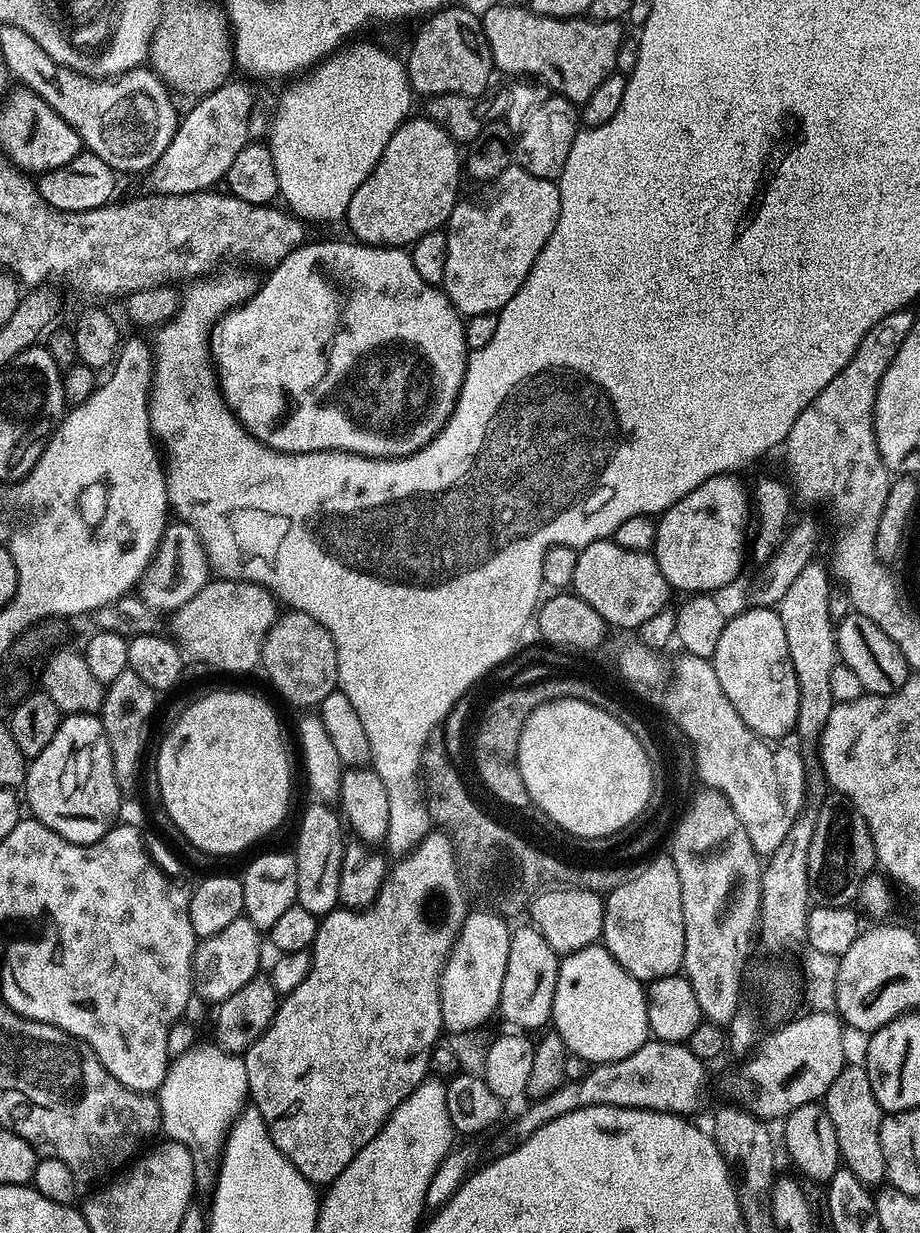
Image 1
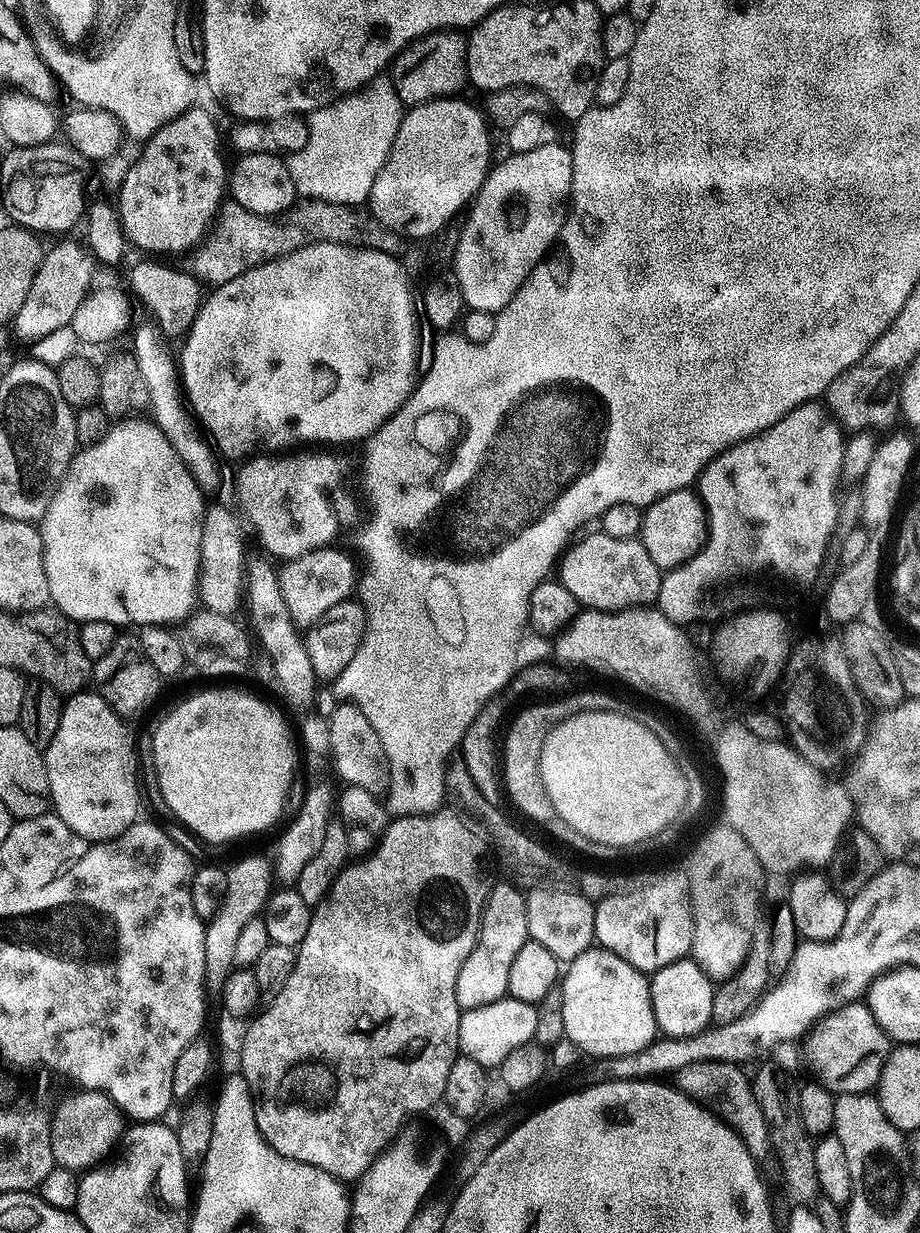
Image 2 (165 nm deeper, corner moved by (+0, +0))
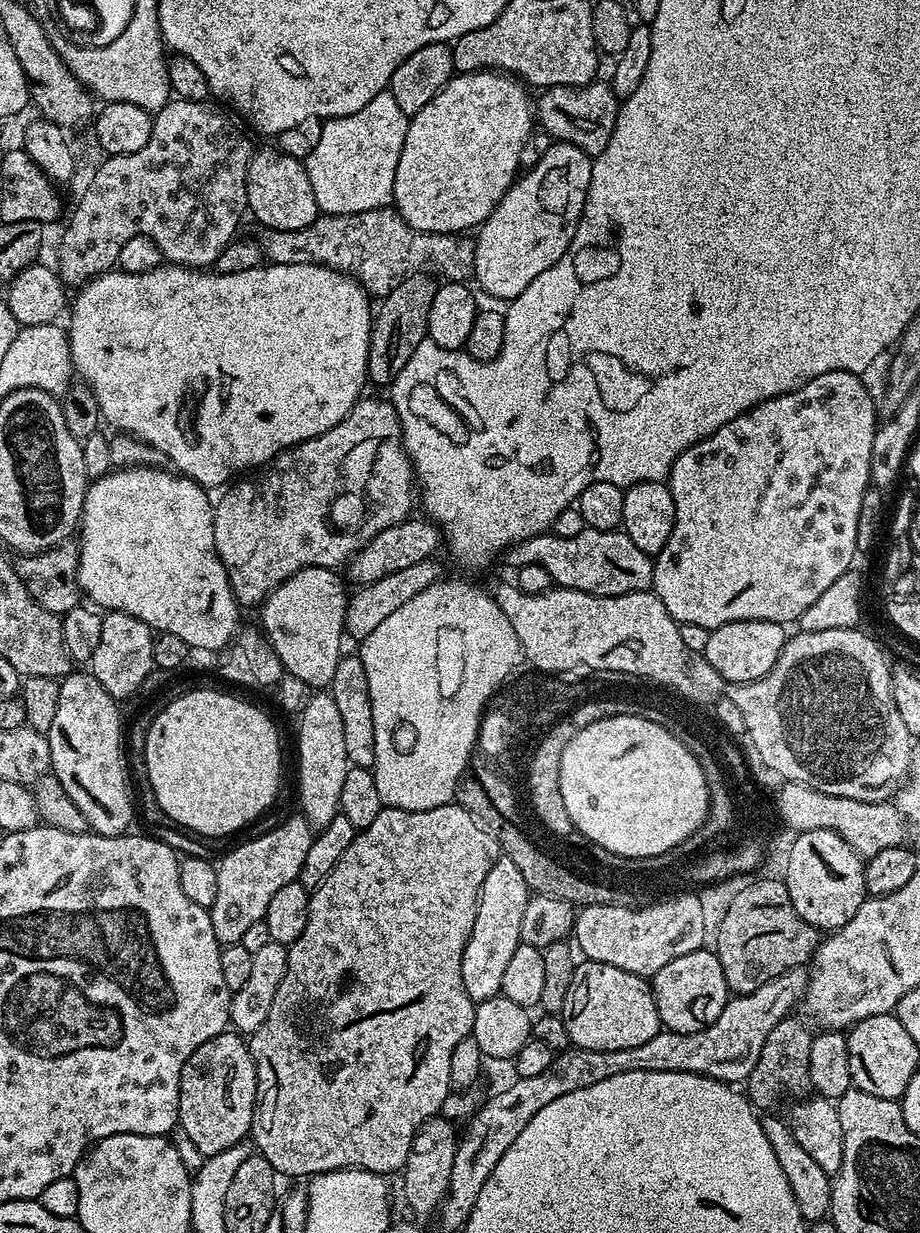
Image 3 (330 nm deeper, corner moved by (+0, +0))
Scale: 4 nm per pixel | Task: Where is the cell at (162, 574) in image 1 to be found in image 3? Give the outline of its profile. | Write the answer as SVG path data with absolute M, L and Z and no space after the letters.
M361 398L357 400L355 408L351 408L348 411L346 418L342 418L342 422L338 422L333 428L326 430L320 436L303 440L301 444L293 444L291 448L284 449L283 452L279 452L277 456L272 457L267 466L261 467L259 471L252 475L249 475L247 478L237 479L227 489L229 492L220 501L218 499L215 501L212 514L216 552L220 555L220 561L224 563L224 569L228 571L228 581L232 587L232 592L236 595L236 603L241 606L247 606L247 604L263 605L264 601L268 599L268 595L275 588L280 587L281 584L285 584L295 572L301 572L304 568L339 569L338 566L340 563L343 562L344 564L350 561L380 531L384 531L392 525L403 523L409 519L411 513L408 511L412 508L414 473L412 471L412 464L408 460L408 454L402 447L400 420L396 416L396 409L392 407L387 399L367 400L367 398Z

